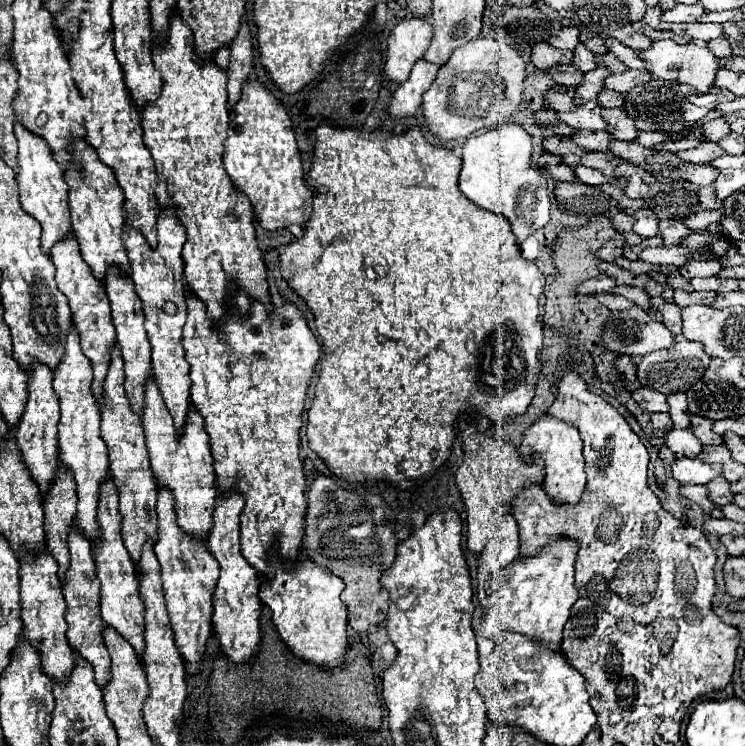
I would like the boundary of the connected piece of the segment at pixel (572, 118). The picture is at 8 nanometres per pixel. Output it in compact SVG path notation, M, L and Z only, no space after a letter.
M596 101L582 103L578 109L570 113L560 113L560 121L574 127L574 129L584 129L584 131L604 131L606 123L600 117L600 105Z

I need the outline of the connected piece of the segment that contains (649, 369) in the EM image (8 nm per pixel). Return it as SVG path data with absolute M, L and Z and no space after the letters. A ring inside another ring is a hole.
M676 337L676 345L672 349L642 355L640 363L636 365L636 377L642 383L642 387L656 389L664 395L670 395L670 393L686 391L690 385L694 385L706 371L708 363L710 363L710 357L704 353L704 349L698 341L688 341L684 337Z

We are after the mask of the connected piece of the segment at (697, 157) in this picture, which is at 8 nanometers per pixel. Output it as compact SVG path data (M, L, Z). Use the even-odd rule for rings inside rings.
M702 141L698 147L688 149L688 151L680 151L678 159L684 163L710 163L712 159L720 157L724 151L720 149L718 143L712 141Z

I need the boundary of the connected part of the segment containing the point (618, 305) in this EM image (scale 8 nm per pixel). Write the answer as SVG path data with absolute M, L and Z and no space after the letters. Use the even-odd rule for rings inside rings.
M596 293L596 299L606 305L610 311L624 311L624 309L630 309L634 307L634 303L630 303L626 297L622 295L614 295L614 293Z

